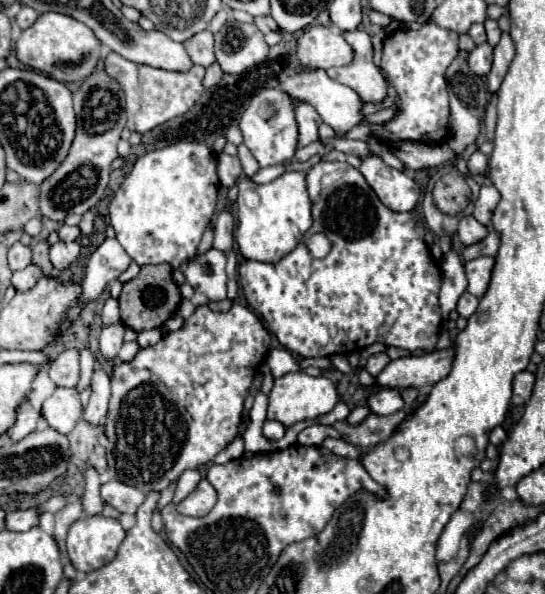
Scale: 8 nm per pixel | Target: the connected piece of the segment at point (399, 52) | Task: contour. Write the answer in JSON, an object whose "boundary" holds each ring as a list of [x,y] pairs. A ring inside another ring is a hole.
{"boundary":[[[426,23],[420,29],[398,29],[384,39],[382,53],[382,69],[388,73],[390,83],[396,87],[400,95],[400,107],[392,121],[374,125],[374,135],[384,141],[428,141],[428,143],[446,143],[448,141],[448,91],[446,91],[446,69],[452,59],[458,55],[458,35],[444,27],[436,27],[436,23]]]}

